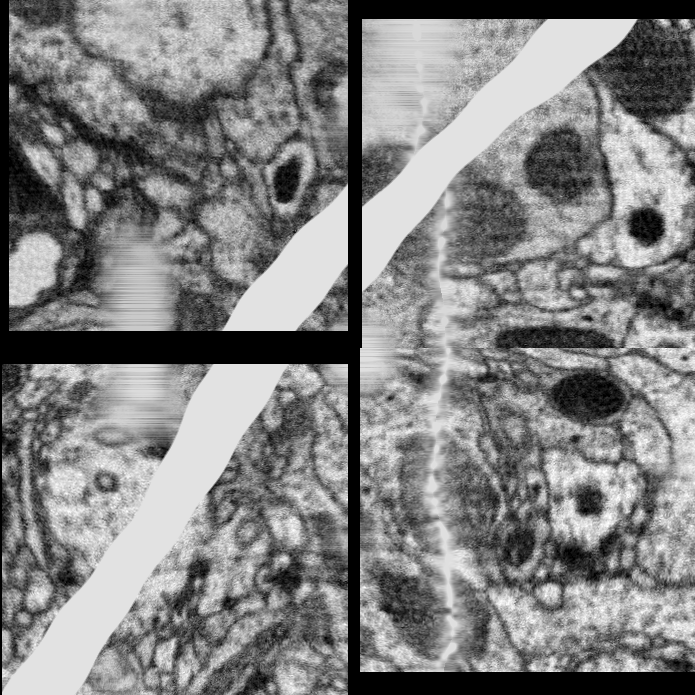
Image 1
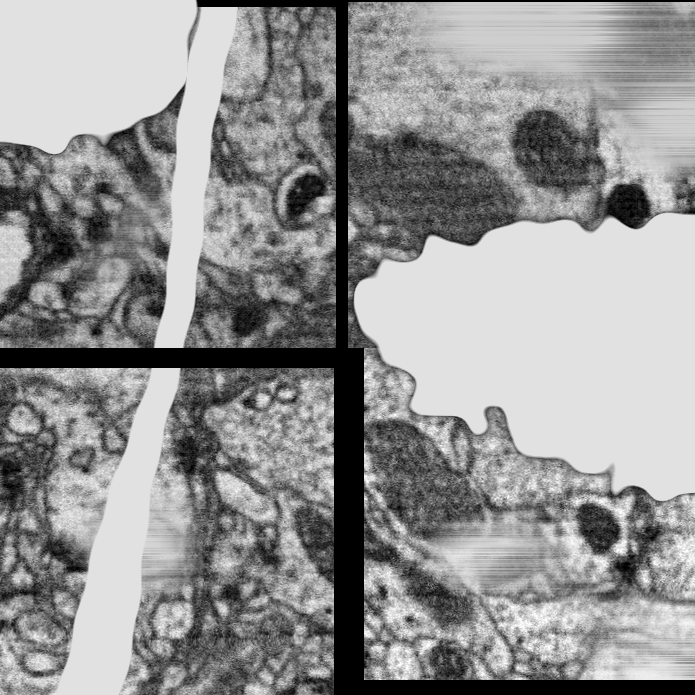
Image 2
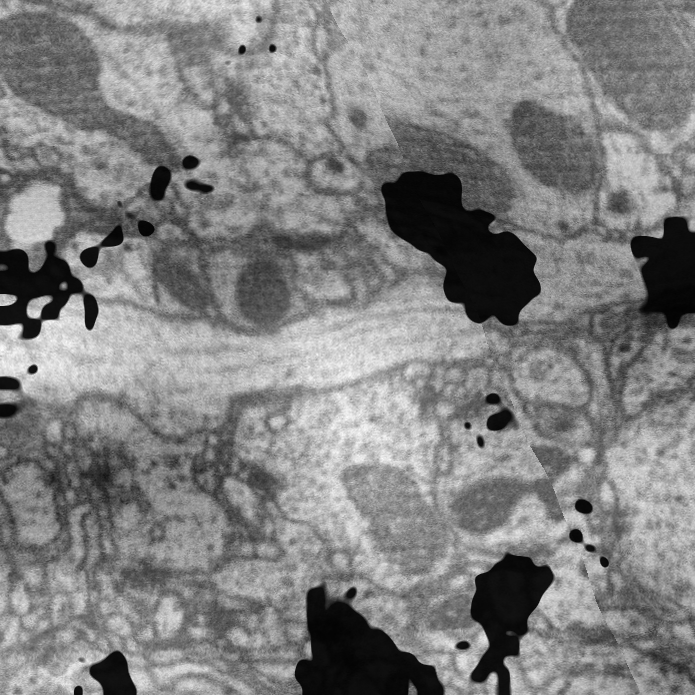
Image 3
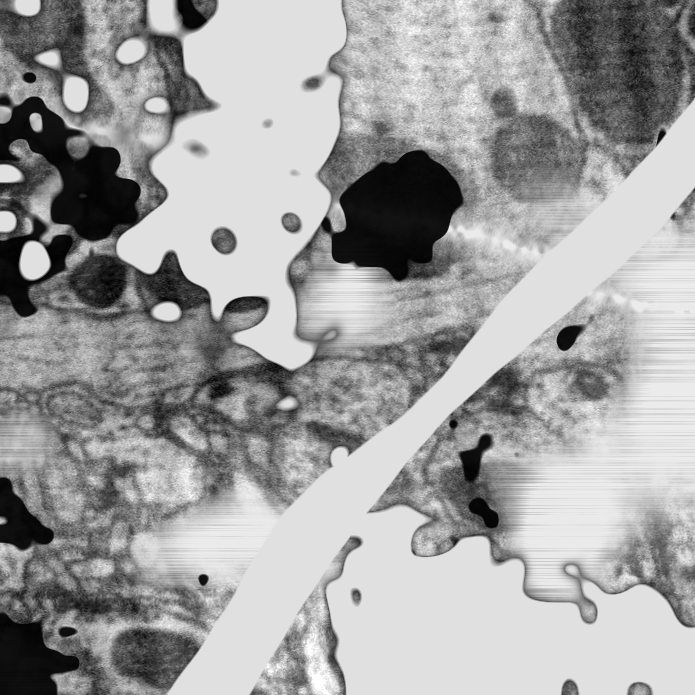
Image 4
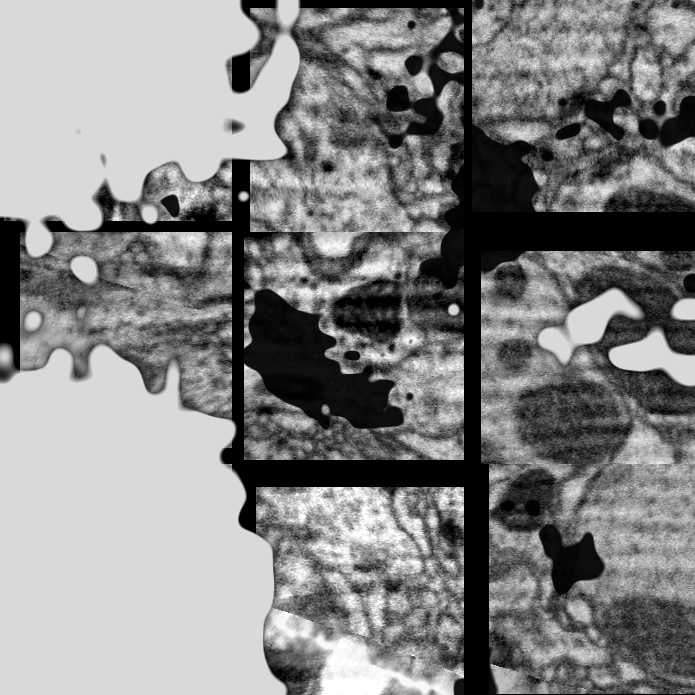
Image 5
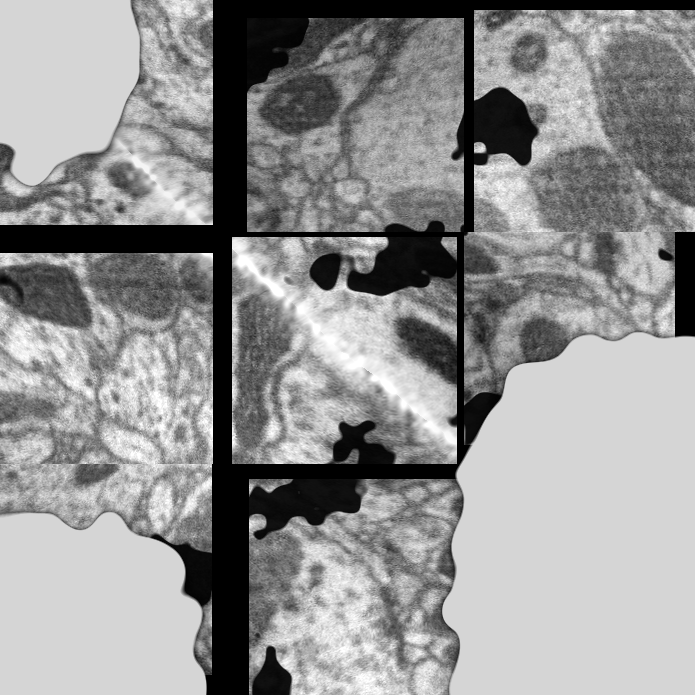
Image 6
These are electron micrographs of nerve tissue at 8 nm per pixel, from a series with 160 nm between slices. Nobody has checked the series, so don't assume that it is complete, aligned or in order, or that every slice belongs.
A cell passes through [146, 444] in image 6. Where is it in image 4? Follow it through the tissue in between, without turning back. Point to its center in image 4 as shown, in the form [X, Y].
[182, 428]

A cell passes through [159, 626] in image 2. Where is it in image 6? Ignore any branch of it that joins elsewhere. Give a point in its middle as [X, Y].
[161, 508]

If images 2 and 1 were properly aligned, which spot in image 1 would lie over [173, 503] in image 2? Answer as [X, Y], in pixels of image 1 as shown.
[138, 485]

